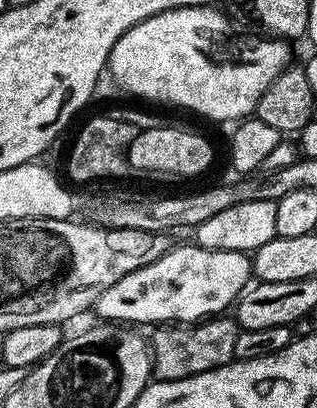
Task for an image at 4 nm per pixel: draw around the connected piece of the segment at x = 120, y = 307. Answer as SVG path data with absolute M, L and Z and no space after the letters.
M173 245L162 257L158 257L158 261L154 261L150 265L142 265L142 269L134 269L134 273L126 273L126 277L122 277L122 281L118 281L114 285L110 285L110 289L106 289L106 293L102 293L102 297L98 297L94 304L94 311L97 311L104 321L123 321L128 325L140 325L136 323L156 323L152 325L191 325L199 323L209 317L219 316L221 313L233 306L239 300L240 296L244 294L246 288L253 282L254 276L252 273L251 258L242 251L211 251L205 247L198 247L189 245L189 247L180 247L180 245Z

